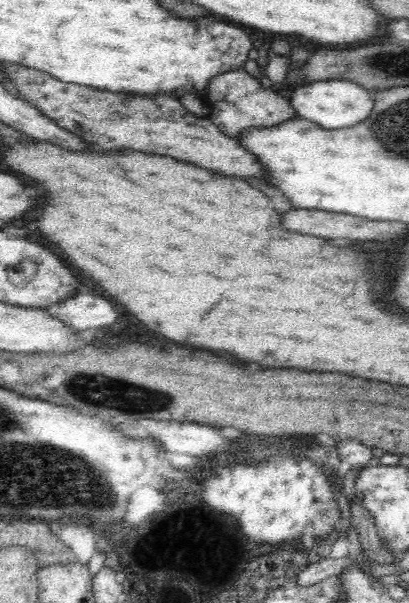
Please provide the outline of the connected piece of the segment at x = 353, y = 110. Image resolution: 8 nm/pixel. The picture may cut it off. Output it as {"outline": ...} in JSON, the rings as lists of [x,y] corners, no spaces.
{"outline":[[[314,82],[296,88],[290,93],[288,101],[298,118],[316,122],[326,130],[336,130],[352,126],[369,116],[374,104],[372,98],[373,95],[354,82]]]}

